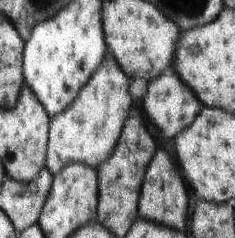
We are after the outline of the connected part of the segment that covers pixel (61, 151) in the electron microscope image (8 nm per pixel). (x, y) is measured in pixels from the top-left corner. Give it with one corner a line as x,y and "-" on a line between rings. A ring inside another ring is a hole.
106,51
104,61
88,79
88,83
84,83
76,99
59,115
49,117
45,167
52,176
70,163
84,163
88,167
98,168
100,163
108,159
108,155
112,155
132,107
130,84
131,80
122,72
114,55

